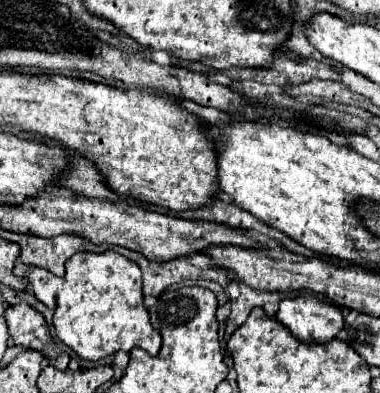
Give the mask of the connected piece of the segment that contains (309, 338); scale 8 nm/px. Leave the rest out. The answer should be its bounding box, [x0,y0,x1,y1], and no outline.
[275,294,345,344]

